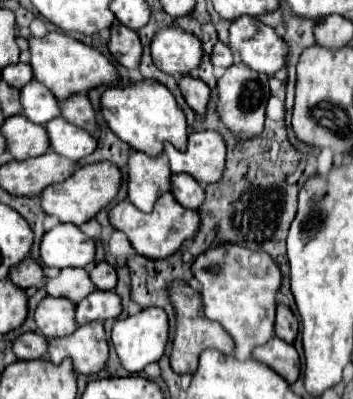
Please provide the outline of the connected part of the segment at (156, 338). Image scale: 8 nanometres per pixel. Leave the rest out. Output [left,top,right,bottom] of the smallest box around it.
[112,308,170,374]

